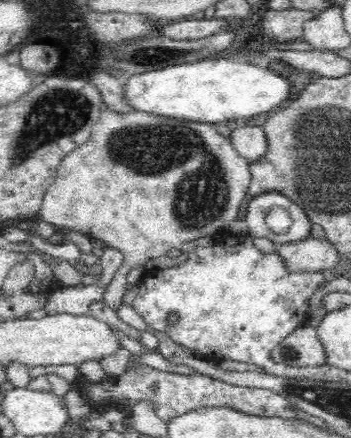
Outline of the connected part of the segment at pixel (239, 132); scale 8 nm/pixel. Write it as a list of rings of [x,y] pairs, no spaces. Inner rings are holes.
[[[261,124],[232,128],[230,141],[233,147],[249,164],[260,162],[268,152],[268,137]]]

